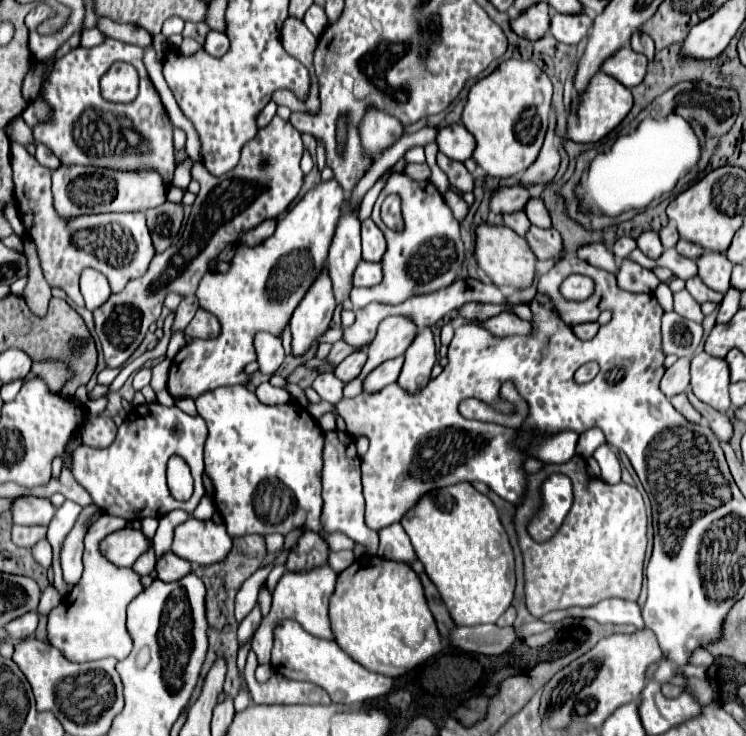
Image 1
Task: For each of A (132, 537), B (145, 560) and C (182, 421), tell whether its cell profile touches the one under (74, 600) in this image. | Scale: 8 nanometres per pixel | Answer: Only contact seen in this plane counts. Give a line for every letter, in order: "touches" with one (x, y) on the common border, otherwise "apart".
A: touches (106, 554)
B: touches (136, 571)
C: touches (116, 515)

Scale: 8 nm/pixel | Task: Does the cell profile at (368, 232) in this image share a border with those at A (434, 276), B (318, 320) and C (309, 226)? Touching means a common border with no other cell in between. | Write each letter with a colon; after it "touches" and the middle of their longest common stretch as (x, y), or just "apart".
A: touches (383, 235)
B: apart
C: apart

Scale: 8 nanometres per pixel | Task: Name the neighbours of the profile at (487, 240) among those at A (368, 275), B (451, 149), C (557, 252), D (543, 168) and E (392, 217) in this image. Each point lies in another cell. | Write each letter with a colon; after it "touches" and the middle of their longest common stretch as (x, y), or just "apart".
A: apart
B: apart
C: touches (531, 250)
D: apart
E: apart

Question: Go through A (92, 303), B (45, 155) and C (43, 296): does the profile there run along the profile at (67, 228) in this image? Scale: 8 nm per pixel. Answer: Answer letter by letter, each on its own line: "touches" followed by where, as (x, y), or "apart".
A: touches (97, 271)
B: touches (41, 164)
C: touches (45, 277)

